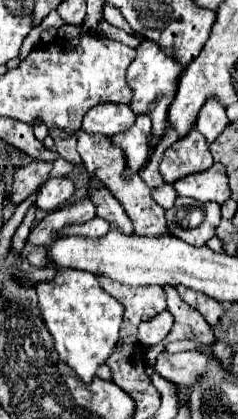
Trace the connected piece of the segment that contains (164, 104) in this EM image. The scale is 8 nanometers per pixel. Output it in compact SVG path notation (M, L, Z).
M142 41L136 49L136 59L132 61L132 65L128 67L126 79L128 85L132 87L132 101L130 101L130 109L134 111L134 115L148 115L152 119L152 141L150 145L158 145L164 129L168 127L168 105L172 103L172 93L176 93L176 81L182 73L180 65L176 65L176 61L172 61L172 57L168 57L158 45L152 45L152 41Z

